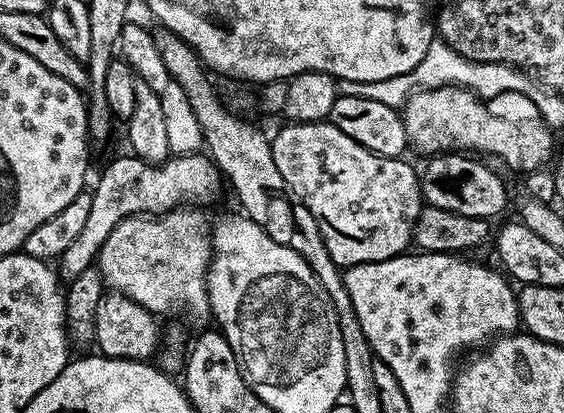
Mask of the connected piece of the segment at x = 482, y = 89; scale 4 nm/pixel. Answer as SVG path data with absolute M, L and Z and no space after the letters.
M434 38L430 42L430 50L426 50L426 58L414 66L406 74L398 74L394 78L386 78L382 82L354 82L353 80L337 80L336 90L342 96L361 96L374 98L374 102L386 102L386 106L397 110L403 109L411 96L418 92L433 88L463 88L485 101L492 101L503 92L513 91L512 76L514 70L508 64L479 64L473 60L462 58L442 39Z

